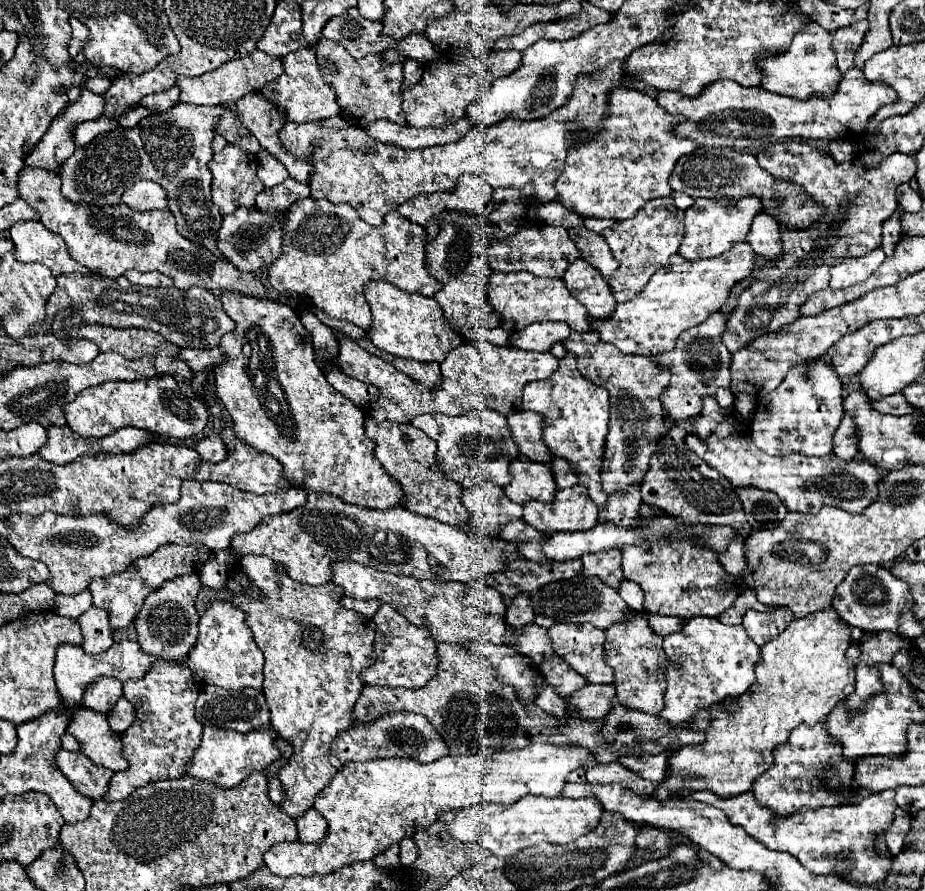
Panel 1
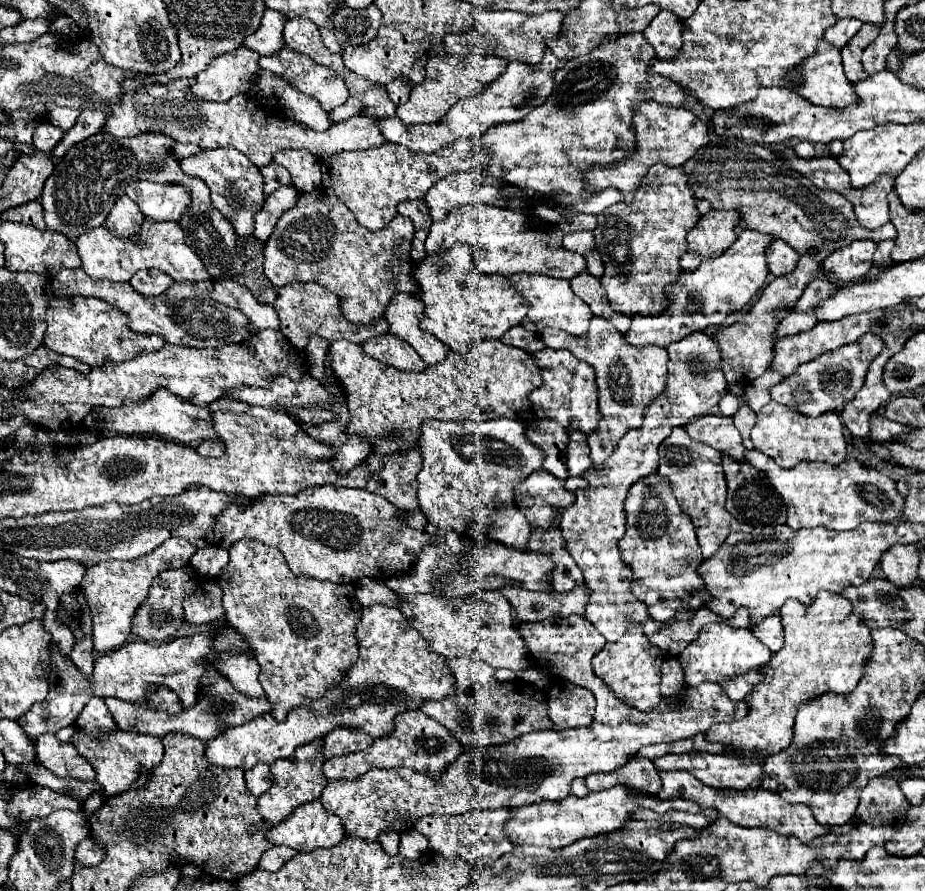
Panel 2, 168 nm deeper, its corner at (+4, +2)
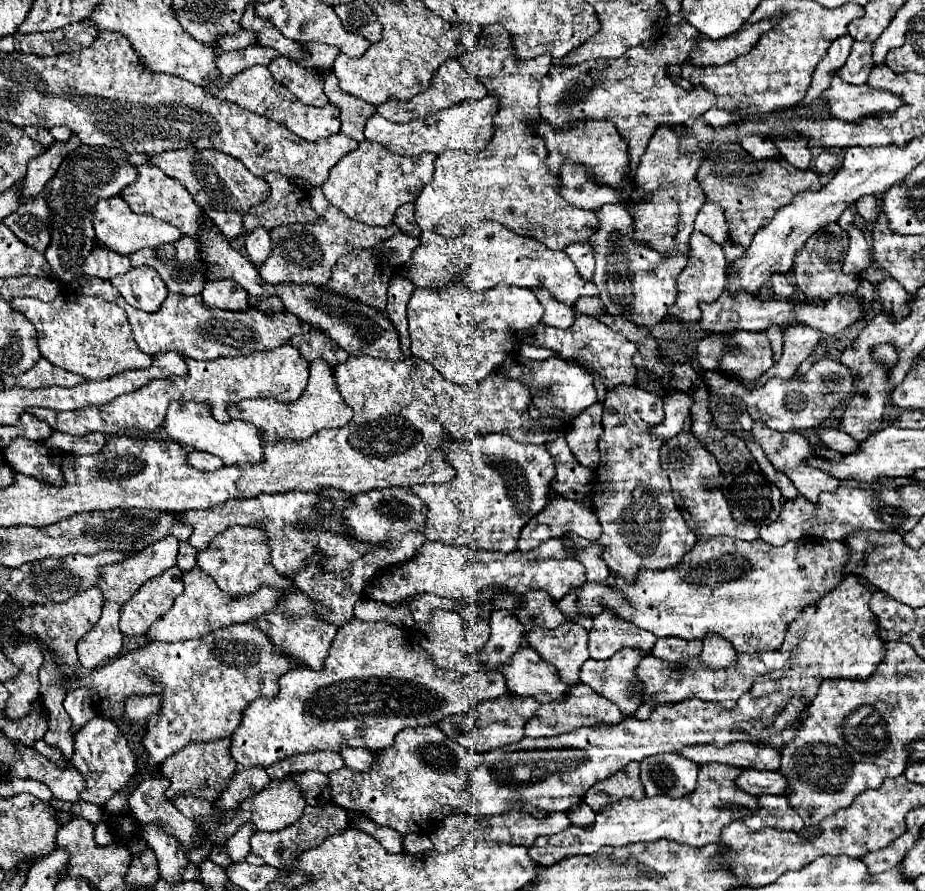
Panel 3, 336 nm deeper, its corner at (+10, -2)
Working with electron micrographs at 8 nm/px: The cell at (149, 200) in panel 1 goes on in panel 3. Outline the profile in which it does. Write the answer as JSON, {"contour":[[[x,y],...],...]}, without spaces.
{"contour":[[[140,165],[136,181],[130,183],[128,187],[124,187],[120,191],[120,197],[130,205],[130,209],[134,213],[142,213],[142,215],[150,215],[160,221],[166,221],[166,223],[178,227],[182,231],[182,235],[194,237],[206,229],[206,225],[200,223],[202,219],[206,219],[206,213],[204,213],[204,209],[200,209],[200,205],[196,205],[196,201],[184,189],[184,185],[170,179],[168,175],[164,175],[160,169],[156,169],[152,165]]]}

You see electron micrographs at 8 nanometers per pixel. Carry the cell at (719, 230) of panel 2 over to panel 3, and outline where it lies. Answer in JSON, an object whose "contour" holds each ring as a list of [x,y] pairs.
{"contour":[[[698,231],[690,235],[690,245],[692,245],[692,257],[688,259],[688,267],[678,275],[678,299],[670,309],[670,315],[684,325],[682,327],[684,331],[688,331],[700,321],[698,303],[716,301],[726,285],[726,259],[722,247]]]}

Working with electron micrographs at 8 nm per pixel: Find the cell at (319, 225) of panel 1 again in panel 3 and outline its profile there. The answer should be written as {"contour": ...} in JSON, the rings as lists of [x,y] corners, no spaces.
{"contour":[[[310,189],[310,205],[320,215],[318,223],[294,223],[294,225],[282,225],[270,231],[272,239],[272,253],[270,257],[260,265],[260,275],[270,285],[280,283],[314,283],[314,285],[326,285],[332,275],[332,265],[338,257],[346,255],[352,249],[372,249],[378,241],[386,241],[400,233],[396,225],[388,227],[368,227],[364,223],[352,221],[328,203],[322,189]]]}

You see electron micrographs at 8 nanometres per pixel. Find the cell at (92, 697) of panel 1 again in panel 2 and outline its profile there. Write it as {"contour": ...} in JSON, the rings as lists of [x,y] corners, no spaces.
{"contour":[[[94,697],[94,699],[90,699],[84,705],[84,709],[82,709],[76,725],[80,725],[84,731],[88,731],[92,735],[100,733],[100,731],[116,729],[114,721],[110,717],[110,711],[106,709],[106,703],[104,703],[102,697]]]}

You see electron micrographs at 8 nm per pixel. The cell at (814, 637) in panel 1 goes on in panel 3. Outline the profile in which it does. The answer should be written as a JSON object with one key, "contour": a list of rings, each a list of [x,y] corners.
{"contour":[[[848,575],[838,589],[826,593],[826,601],[818,601],[818,605],[806,607],[806,611],[800,613],[800,617],[792,621],[792,625],[788,625],[784,643],[780,647],[780,651],[784,649],[792,653],[788,663],[778,671],[756,677],[752,687],[752,695],[792,691],[798,697],[794,697],[786,705],[784,713],[780,713],[770,727],[765,728],[762,723],[756,724],[758,720],[742,722],[738,727],[752,736],[762,738],[780,733],[802,713],[804,705],[814,699],[822,679],[868,679],[876,671],[876,665],[880,665],[880,661],[884,659],[884,641],[880,639],[880,635],[876,635],[878,625],[876,615],[870,611],[870,597],[870,587],[862,585],[856,575]]]}

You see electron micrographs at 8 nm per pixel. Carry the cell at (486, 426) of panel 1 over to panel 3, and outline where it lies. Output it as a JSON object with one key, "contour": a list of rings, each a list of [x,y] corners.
{"contour":[[[490,433],[478,439],[468,441],[448,441],[444,447],[446,459],[456,469],[456,477],[442,485],[414,485],[412,491],[426,501],[428,505],[428,519],[424,535],[430,541],[440,541],[448,545],[466,545],[472,549],[486,549],[486,551],[500,551],[510,553],[516,549],[516,541],[520,539],[522,527],[550,501],[550,483],[556,475],[554,461],[544,445],[520,445],[508,435]]]}

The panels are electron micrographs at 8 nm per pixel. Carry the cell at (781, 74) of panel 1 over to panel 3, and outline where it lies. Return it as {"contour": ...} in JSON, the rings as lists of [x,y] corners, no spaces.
{"contour":[[[838,75],[832,77],[822,99],[834,117],[848,123],[860,123],[866,117],[878,117],[882,113],[894,113],[902,105],[894,93],[872,89],[870,85],[848,85]]]}

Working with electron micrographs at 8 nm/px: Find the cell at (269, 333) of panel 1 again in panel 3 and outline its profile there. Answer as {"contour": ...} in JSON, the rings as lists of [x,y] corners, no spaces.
{"contour":[[[210,281],[202,291],[204,303],[210,307],[222,309],[246,309],[246,289],[242,289],[236,281]]]}

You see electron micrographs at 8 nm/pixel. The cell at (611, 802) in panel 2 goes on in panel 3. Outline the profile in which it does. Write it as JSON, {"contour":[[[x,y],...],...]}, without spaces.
{"contour":[[[704,763],[700,765],[698,773],[698,787],[694,793],[684,795],[680,799],[672,797],[644,797],[644,799],[624,799],[614,805],[608,805],[604,811],[596,813],[596,825],[592,827],[574,827],[570,825],[566,831],[544,837],[544,843],[536,843],[528,849],[530,857],[534,861],[540,861],[540,865],[554,865],[556,861],[562,861],[572,855],[592,855],[604,845],[630,845],[630,843],[642,843],[642,841],[658,841],[658,839],[670,839],[680,841],[684,845],[700,847],[706,843],[720,841],[720,833],[726,825],[740,819],[738,813],[732,809],[726,809],[728,805],[740,805],[746,809],[756,811],[756,795],[748,795],[740,789],[736,789],[736,773],[740,773],[738,767],[722,765],[722,763]]]}

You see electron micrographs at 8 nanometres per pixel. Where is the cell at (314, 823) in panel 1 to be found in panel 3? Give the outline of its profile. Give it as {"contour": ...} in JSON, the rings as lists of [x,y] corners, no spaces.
{"contour":[[[308,805],[308,809],[304,809],[304,815],[294,825],[290,825],[286,829],[280,829],[280,831],[272,831],[272,833],[256,831],[250,837],[250,847],[252,847],[250,851],[260,855],[272,867],[278,867],[278,869],[294,867],[300,853],[320,845],[326,837],[330,837],[334,833],[342,833],[346,827],[348,827],[348,819],[346,819],[346,811],[342,807],[336,807],[336,805],[310,807]]]}

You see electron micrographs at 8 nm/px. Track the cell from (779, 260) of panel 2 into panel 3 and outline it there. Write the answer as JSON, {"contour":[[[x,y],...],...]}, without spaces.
{"contour":[[[772,275],[772,291],[782,297],[782,299],[790,299],[794,295],[794,287],[790,285],[786,275]]]}

